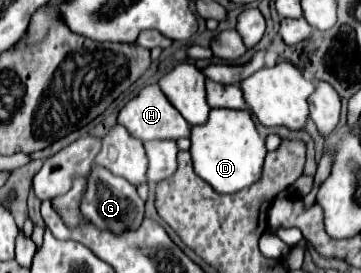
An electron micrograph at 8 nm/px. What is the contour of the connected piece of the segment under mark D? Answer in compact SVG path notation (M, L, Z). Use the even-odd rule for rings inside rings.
M213 109L209 123L191 129L191 157L195 173L217 193L235 193L261 179L267 149L249 111Z

